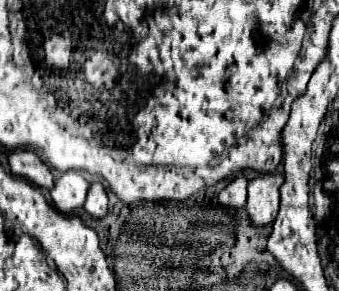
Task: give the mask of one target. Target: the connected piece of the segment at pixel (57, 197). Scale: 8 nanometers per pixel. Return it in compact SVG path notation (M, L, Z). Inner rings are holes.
M71 170L57 174L55 184L51 188L51 200L59 212L73 212L83 206L87 198L89 182L83 178L83 174Z

